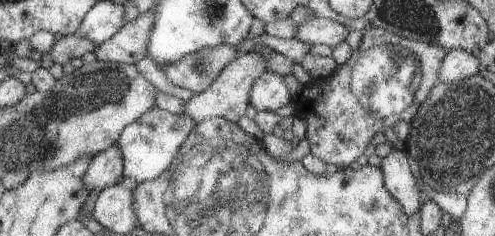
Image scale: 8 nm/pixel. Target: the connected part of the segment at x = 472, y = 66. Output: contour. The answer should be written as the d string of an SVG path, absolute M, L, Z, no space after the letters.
M462 48L448 50L442 58L439 69L439 81L442 83L456 83L467 77L479 73L479 59Z

